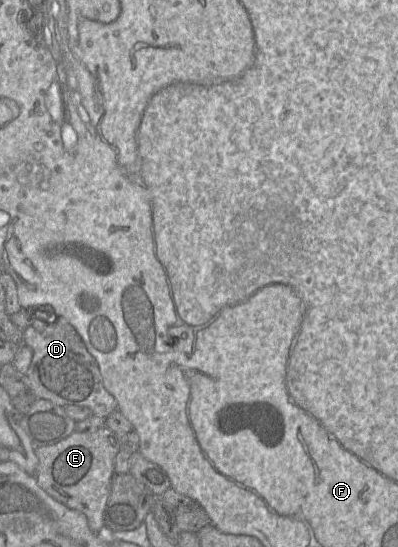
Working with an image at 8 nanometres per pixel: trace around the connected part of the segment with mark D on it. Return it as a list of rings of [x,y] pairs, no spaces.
[[[63,317],[51,324],[29,326],[23,330],[24,345],[33,351],[26,373],[27,390],[35,399],[46,399],[66,407],[87,407],[93,415],[107,418],[118,409],[118,403],[103,385],[102,376],[95,358],[88,352],[76,329]]]

